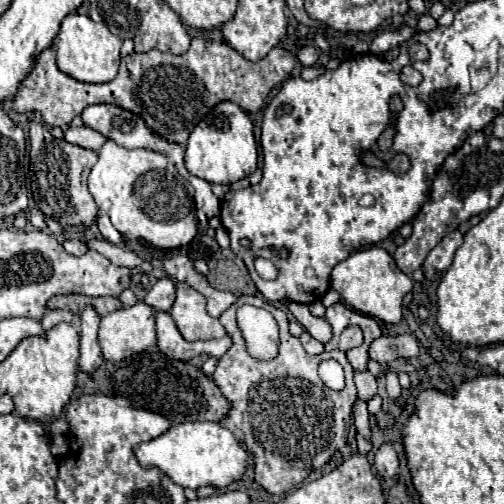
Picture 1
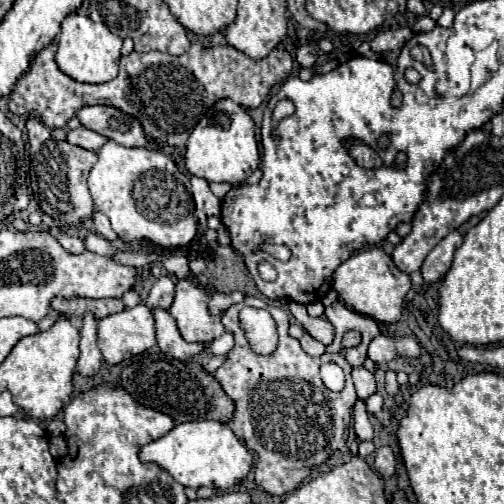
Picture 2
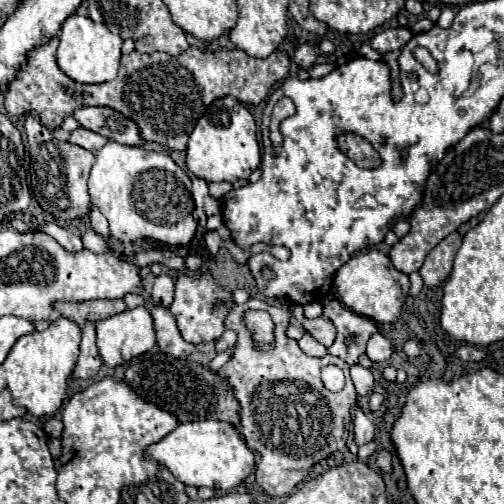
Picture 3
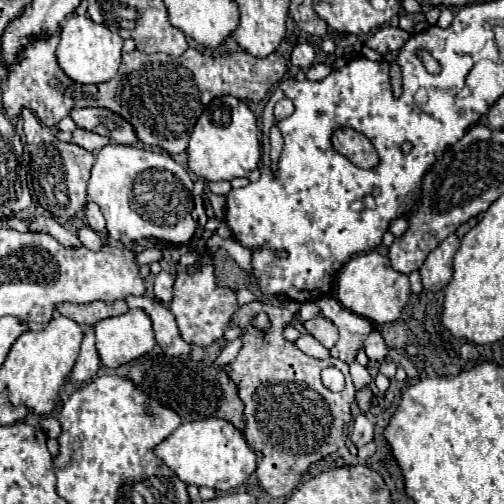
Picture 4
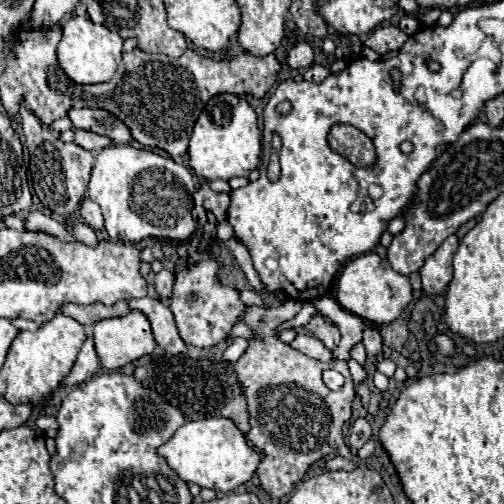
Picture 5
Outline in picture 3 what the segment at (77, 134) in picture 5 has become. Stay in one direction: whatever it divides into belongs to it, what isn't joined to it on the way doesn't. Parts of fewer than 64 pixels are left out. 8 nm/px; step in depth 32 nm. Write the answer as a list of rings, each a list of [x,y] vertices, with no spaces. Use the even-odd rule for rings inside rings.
[[[76,128],[76,130],[70,134],[68,142],[70,142],[70,144],[76,144],[76,146],[82,146],[82,148],[86,148],[86,150],[90,150],[90,152],[98,152],[108,140],[106,140],[104,136],[100,136],[100,134],[96,134],[96,132],[92,132],[92,130]]]

